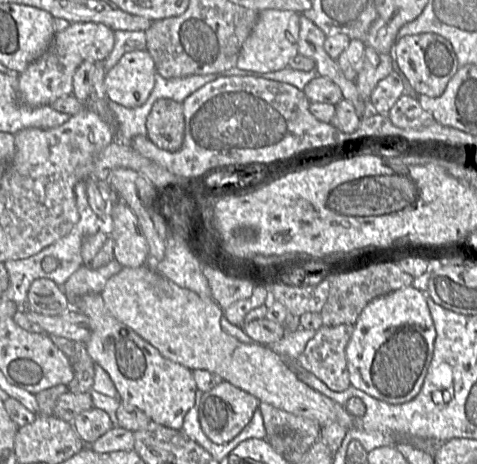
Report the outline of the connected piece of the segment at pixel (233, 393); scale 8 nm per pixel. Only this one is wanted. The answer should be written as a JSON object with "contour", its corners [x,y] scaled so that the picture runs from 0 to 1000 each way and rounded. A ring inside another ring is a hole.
{"contour":[[[468,821],[430,845],[419,860],[415,899],[421,925],[447,955],[478,955],[522,914],[545,869],[520,845]]]}

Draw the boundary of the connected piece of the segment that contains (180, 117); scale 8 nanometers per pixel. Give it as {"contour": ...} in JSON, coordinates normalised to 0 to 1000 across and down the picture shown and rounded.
{"contour":[[[338,211],[325,218],[306,259],[306,293],[329,317],[367,328],[384,308],[388,256],[382,222]]]}

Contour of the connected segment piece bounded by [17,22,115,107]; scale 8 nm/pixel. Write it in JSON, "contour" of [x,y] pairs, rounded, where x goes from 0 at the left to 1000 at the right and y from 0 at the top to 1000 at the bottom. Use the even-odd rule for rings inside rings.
{"contour":[[[147,50],[132,67],[117,69],[96,110],[38,162],[44,218],[65,231],[82,231],[105,226],[122,211],[153,205],[153,164],[166,140],[176,131],[218,131],[239,95],[239,67],[218,52]]]}

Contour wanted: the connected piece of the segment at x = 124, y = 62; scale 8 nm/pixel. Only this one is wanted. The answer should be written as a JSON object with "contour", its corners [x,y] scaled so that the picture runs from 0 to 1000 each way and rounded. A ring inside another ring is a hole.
{"contour":[[[308,108],[262,114],[247,136],[220,157],[218,188],[224,209],[266,233],[296,228],[308,218],[321,194],[325,159],[325,138]]]}

